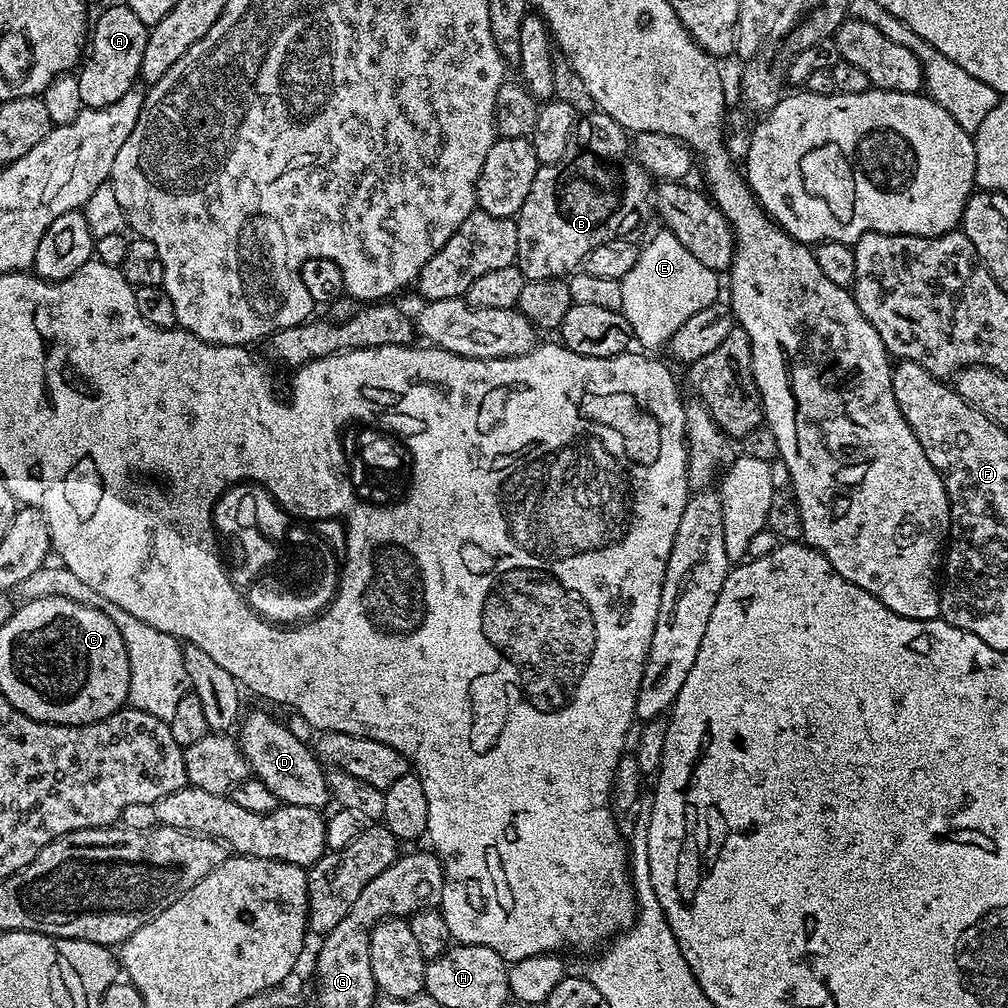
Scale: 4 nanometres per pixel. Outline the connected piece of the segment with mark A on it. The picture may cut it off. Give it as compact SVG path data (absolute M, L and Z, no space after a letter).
M127 3L112 4L100 17L95 17L94 23L90 28L90 39L86 44L86 55L78 68L76 81L78 82L78 94L82 98L85 108L101 108L110 106L122 98L131 88L137 87L140 80L140 67L142 66L142 53L146 51L146 38L150 31L149 25L134 14L134 10L128 8Z

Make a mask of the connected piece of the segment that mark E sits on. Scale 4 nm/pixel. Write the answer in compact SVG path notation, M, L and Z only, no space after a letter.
M667 230L649 242L645 248L639 249L634 266L620 281L622 286L622 306L620 311L632 327L632 335L641 340L648 348L663 349L672 335L690 318L690 314L698 314L698 310L706 310L706 306L717 303L722 292L717 273L711 272L674 234Z

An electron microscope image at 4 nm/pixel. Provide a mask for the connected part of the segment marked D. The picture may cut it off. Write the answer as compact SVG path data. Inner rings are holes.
M252 712L238 724L238 743L242 754L248 760L248 767L255 779L261 780L274 794L280 804L310 806L321 810L330 804L328 777L325 765L316 758L315 751L308 748L283 724L268 712Z

